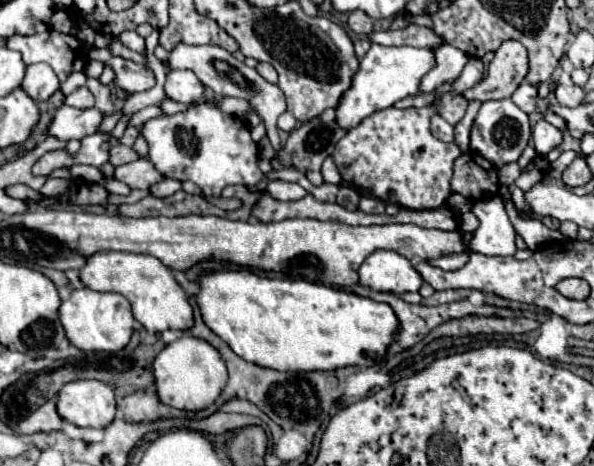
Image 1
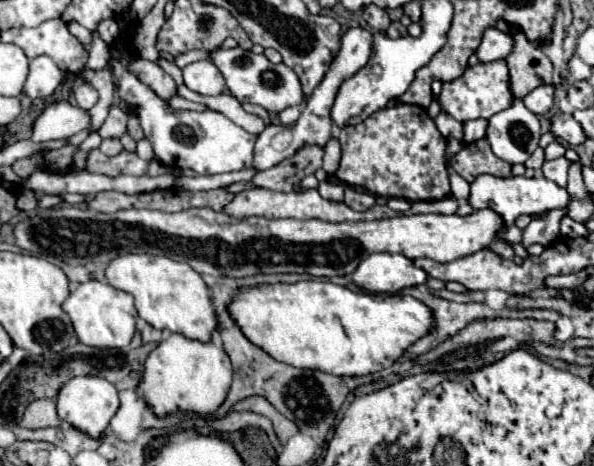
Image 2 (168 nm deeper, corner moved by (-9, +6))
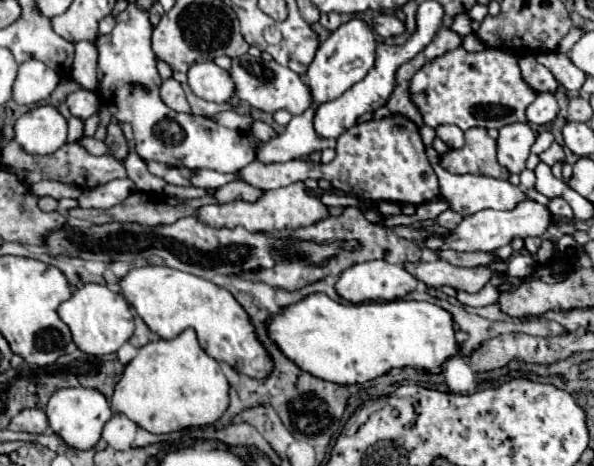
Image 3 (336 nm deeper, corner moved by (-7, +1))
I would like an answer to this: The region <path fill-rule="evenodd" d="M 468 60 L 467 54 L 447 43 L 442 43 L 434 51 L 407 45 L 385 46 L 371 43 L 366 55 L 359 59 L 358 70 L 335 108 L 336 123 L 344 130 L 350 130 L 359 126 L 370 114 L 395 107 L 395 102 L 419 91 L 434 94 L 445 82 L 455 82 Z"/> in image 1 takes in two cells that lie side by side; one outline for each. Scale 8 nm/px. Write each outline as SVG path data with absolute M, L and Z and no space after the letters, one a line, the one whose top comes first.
M371 43L368 52L359 59L358 70L348 90L345 90L336 106L335 120L344 130L359 126L364 118L379 110L395 107L395 102L403 100L419 92L421 78L434 66L436 59L434 51L429 48L410 46L385 46Z
M447 43L438 46L434 55L436 65L420 80L419 91L423 94L434 94L445 82L455 82L469 60L462 50Z

